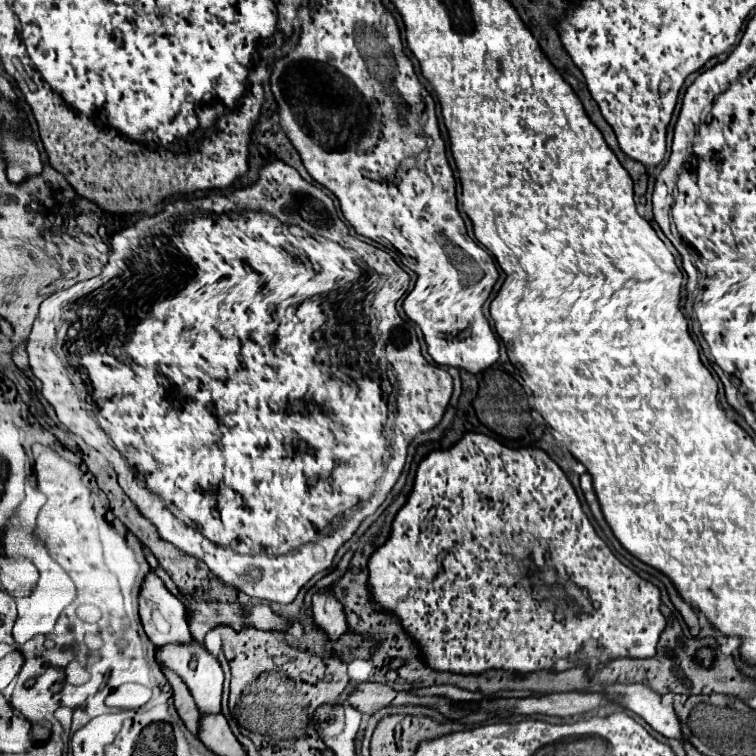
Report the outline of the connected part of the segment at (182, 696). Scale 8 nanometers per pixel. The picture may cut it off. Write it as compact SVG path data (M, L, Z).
M162 666L162 672L164 672L164 676L168 678L168 682L174 690L174 704L176 704L176 710L178 710L182 722L186 724L186 728L192 734L198 734L198 714L200 714L200 710L196 708L188 686L184 686L184 682L180 680L180 676L176 676L176 672L172 672L164 666Z

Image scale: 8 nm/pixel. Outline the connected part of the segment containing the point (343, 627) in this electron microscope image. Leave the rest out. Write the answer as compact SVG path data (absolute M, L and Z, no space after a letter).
M326 590L314 594L312 612L314 612L316 624L328 634L330 640L340 638L348 630L346 616L344 616L344 606L336 600L336 596L328 594Z

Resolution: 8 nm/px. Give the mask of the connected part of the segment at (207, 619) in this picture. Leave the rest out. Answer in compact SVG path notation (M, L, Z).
M186 596L186 602L188 602L188 610L186 610L188 626L190 626L192 636L198 638L198 640L204 640L206 632L210 632L210 630L216 628L216 626L232 626L236 632L240 632L240 630L244 630L244 628L256 628L256 630L264 630L264 632L282 632L282 634L286 634L286 632L288 632L288 626L292 624L290 618L278 616L278 614L272 612L272 608L266 606L266 604L254 604L252 608L246 608L246 606L238 604L238 602L194 600L192 596Z

